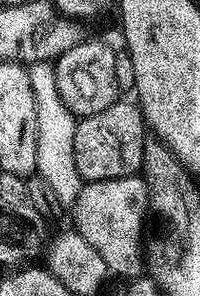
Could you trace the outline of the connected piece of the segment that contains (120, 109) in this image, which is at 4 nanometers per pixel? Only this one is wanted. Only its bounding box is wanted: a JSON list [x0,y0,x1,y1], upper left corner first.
[73,99,149,182]

